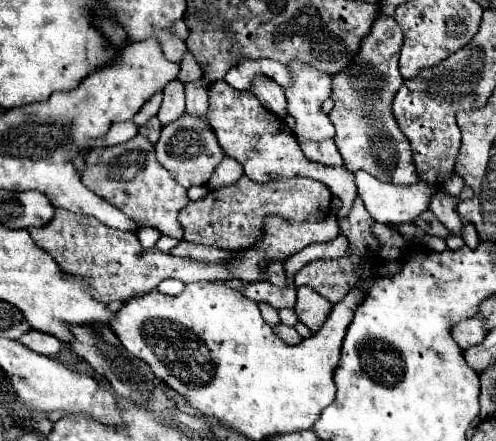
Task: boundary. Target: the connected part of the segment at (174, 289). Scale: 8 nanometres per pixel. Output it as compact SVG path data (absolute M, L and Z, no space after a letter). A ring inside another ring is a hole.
M163 280L157 290L163 294L179 294L183 290L183 284L179 280Z

